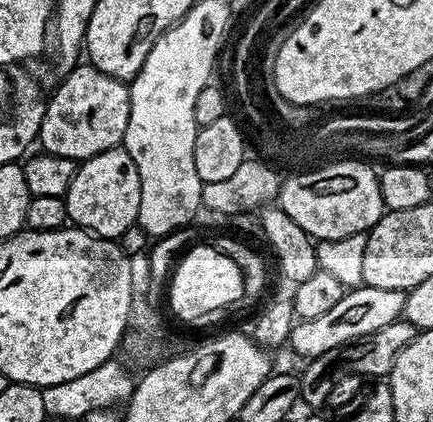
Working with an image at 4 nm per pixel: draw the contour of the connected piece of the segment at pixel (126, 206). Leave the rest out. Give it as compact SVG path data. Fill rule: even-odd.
M119 145L78 163L72 185L65 195L66 218L73 226L99 235L102 239L121 240L124 229L135 226L140 209L140 173L136 161Z

